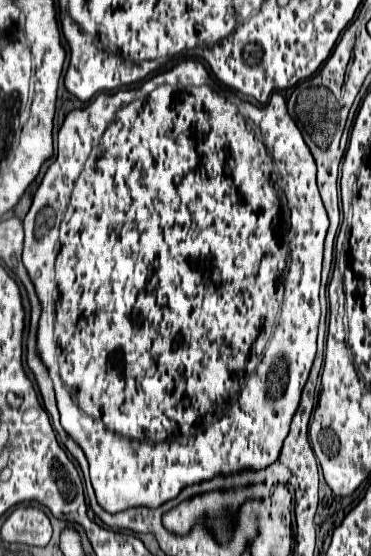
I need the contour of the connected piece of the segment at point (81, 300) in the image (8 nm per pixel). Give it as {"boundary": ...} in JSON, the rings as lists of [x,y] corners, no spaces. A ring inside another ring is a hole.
{"boundary":[[[156,75],[148,79],[142,87],[130,93],[98,95],[88,107],[72,111],[66,117],[66,123],[60,131],[66,137],[58,135],[56,159],[48,167],[40,187],[34,193],[32,207],[28,215],[24,217],[22,263],[28,271],[30,281],[34,283],[34,289],[42,307],[38,331],[36,331],[36,353],[46,365],[48,375],[54,383],[60,423],[64,431],[84,451],[90,465],[90,481],[92,481],[96,499],[108,513],[120,513],[132,507],[156,509],[164,505],[166,501],[176,499],[184,487],[210,481],[218,475],[234,475],[244,469],[260,471],[272,465],[274,459],[280,457],[280,449],[290,431],[290,421],[298,409],[300,393],[306,385],[306,379],[309,377],[312,361],[316,355],[320,320],[319,291],[324,240],[329,227],[329,219],[324,203],[320,199],[318,187],[316,187],[314,157],[308,145],[304,143],[304,137],[298,125],[290,117],[286,109],[286,101],[280,93],[274,93],[270,101],[262,107],[260,123],[254,123],[254,119],[250,119],[250,103],[240,101],[236,93],[228,91],[226,87],[214,85],[212,109],[216,107],[214,95],[226,97],[224,117],[220,119],[216,117],[220,125],[216,127],[212,125],[208,127],[208,131],[206,127],[198,127],[198,125],[204,125],[198,121],[208,121],[202,113],[206,105],[202,103],[202,99],[198,99],[198,87],[184,85],[180,81],[170,83],[166,75]],[[276,163],[278,163],[276,179],[280,177],[282,189],[280,185],[276,185],[276,179],[274,179]],[[54,283],[58,289],[56,309],[54,309],[54,299],[56,299]]]}

